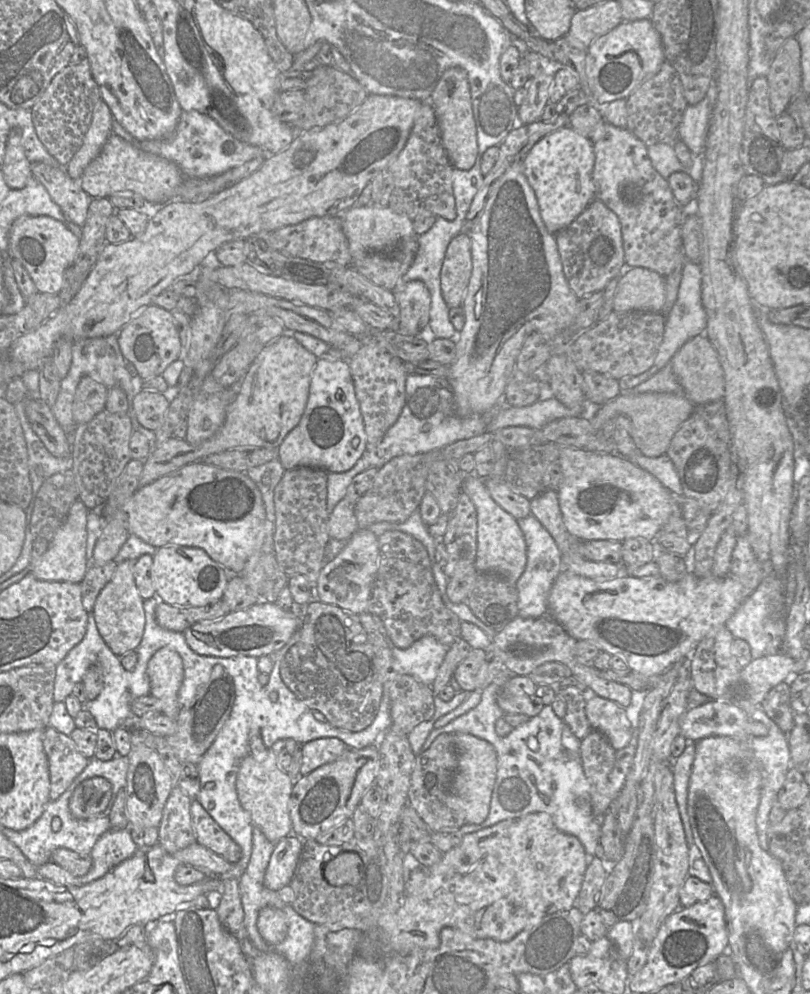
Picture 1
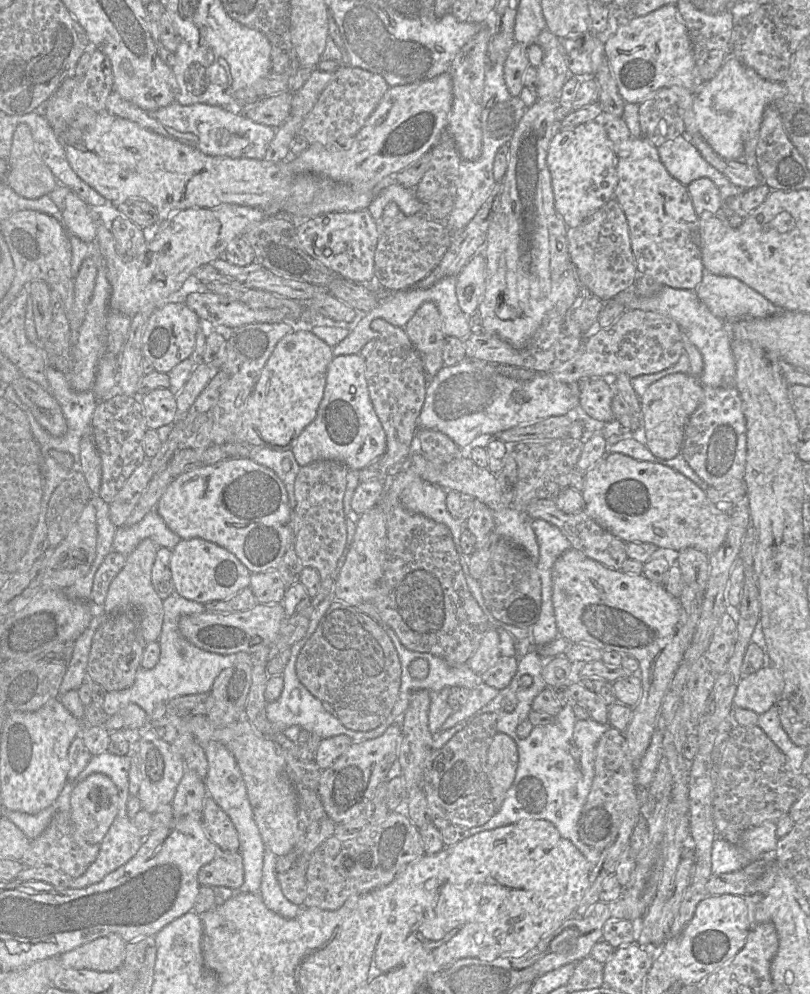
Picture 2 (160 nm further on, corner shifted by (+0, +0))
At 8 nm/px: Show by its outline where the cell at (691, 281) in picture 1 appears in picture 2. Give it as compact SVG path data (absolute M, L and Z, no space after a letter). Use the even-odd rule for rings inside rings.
M706 269L694 291L709 311L724 323L770 318L783 312L737 278L715 275Z

